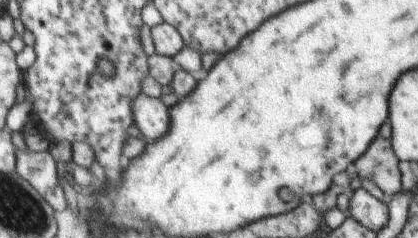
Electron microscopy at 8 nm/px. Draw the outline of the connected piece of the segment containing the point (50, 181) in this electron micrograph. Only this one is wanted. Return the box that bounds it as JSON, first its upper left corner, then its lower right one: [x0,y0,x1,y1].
[17,150,68,213]

